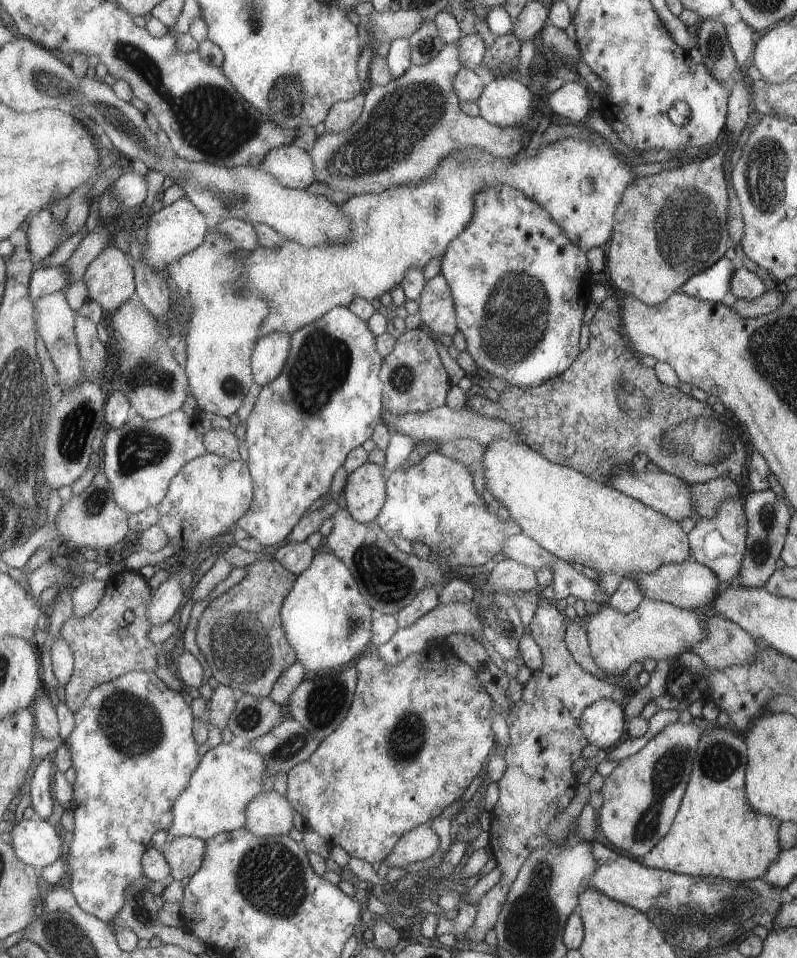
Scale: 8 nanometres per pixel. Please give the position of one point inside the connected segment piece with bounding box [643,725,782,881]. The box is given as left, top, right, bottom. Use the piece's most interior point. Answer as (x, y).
(718, 834)

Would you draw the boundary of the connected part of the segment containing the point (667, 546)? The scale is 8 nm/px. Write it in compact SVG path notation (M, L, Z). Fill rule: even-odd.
M495 439L492 443L486 444L486 449L481 457L485 494L489 501L494 505L501 505L506 508L508 512L508 518L514 523L517 523L521 527L521 533L531 538L543 547L547 552L554 554L565 562L572 563L577 562L581 566L586 566L595 570L597 573L607 571L608 573L652 573L655 569L661 568L661 566L667 563L678 563L691 558L690 546L688 545L688 538L685 532L681 530L681 526L678 522L667 518L667 515L661 514L659 511L653 510L651 507L645 506L642 502L632 499L628 495L624 495L614 488L611 488L605 483L597 482L595 479L589 478L588 473L580 473L573 470L571 467L561 466L543 458L537 451L531 450L530 446L527 446L521 441L510 441L509 439Z

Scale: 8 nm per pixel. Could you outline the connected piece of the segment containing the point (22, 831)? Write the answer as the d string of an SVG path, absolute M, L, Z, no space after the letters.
M23 819L9 832L16 855L39 871L68 853L62 834L57 834L54 825L47 819Z

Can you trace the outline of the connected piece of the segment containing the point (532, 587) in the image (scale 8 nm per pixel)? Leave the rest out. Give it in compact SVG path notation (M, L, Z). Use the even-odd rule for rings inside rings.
M498 557L486 576L485 584L493 588L538 592L535 570L509 558Z

